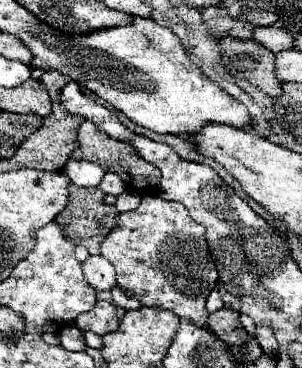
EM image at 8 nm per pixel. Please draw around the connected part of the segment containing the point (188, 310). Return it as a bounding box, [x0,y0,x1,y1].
[100,196,218,326]

